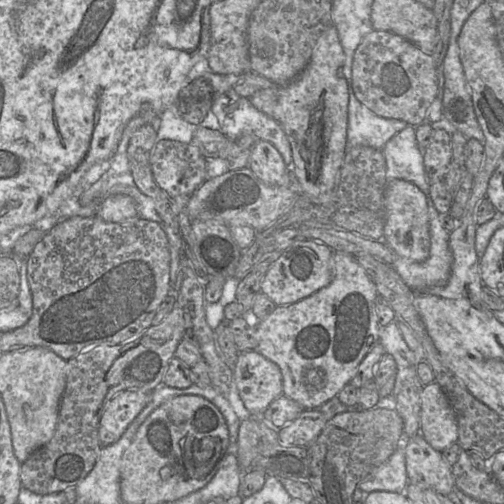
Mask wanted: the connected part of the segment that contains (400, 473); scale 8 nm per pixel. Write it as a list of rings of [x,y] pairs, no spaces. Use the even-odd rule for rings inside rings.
[[[397,447],[390,458],[375,468],[358,484],[358,487],[366,493],[374,491],[402,493],[408,482],[405,449],[404,447]]]

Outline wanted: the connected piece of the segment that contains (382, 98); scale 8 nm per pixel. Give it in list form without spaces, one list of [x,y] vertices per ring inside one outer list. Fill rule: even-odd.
[[[388,31],[366,34],[355,50],[352,62],[352,89],[358,101],[374,114],[402,120],[408,126],[425,122],[427,110],[438,92],[435,61],[417,45]]]

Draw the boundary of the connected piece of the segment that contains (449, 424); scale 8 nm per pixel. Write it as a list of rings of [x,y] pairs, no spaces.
[[[436,382],[425,385],[420,395],[420,434],[433,449],[443,452],[458,441],[457,418],[451,403]]]

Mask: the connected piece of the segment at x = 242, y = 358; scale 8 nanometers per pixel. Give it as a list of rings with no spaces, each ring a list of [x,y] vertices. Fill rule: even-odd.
[[[257,351],[240,352],[232,372],[239,396],[254,417],[261,417],[271,402],[283,394],[279,366]]]

